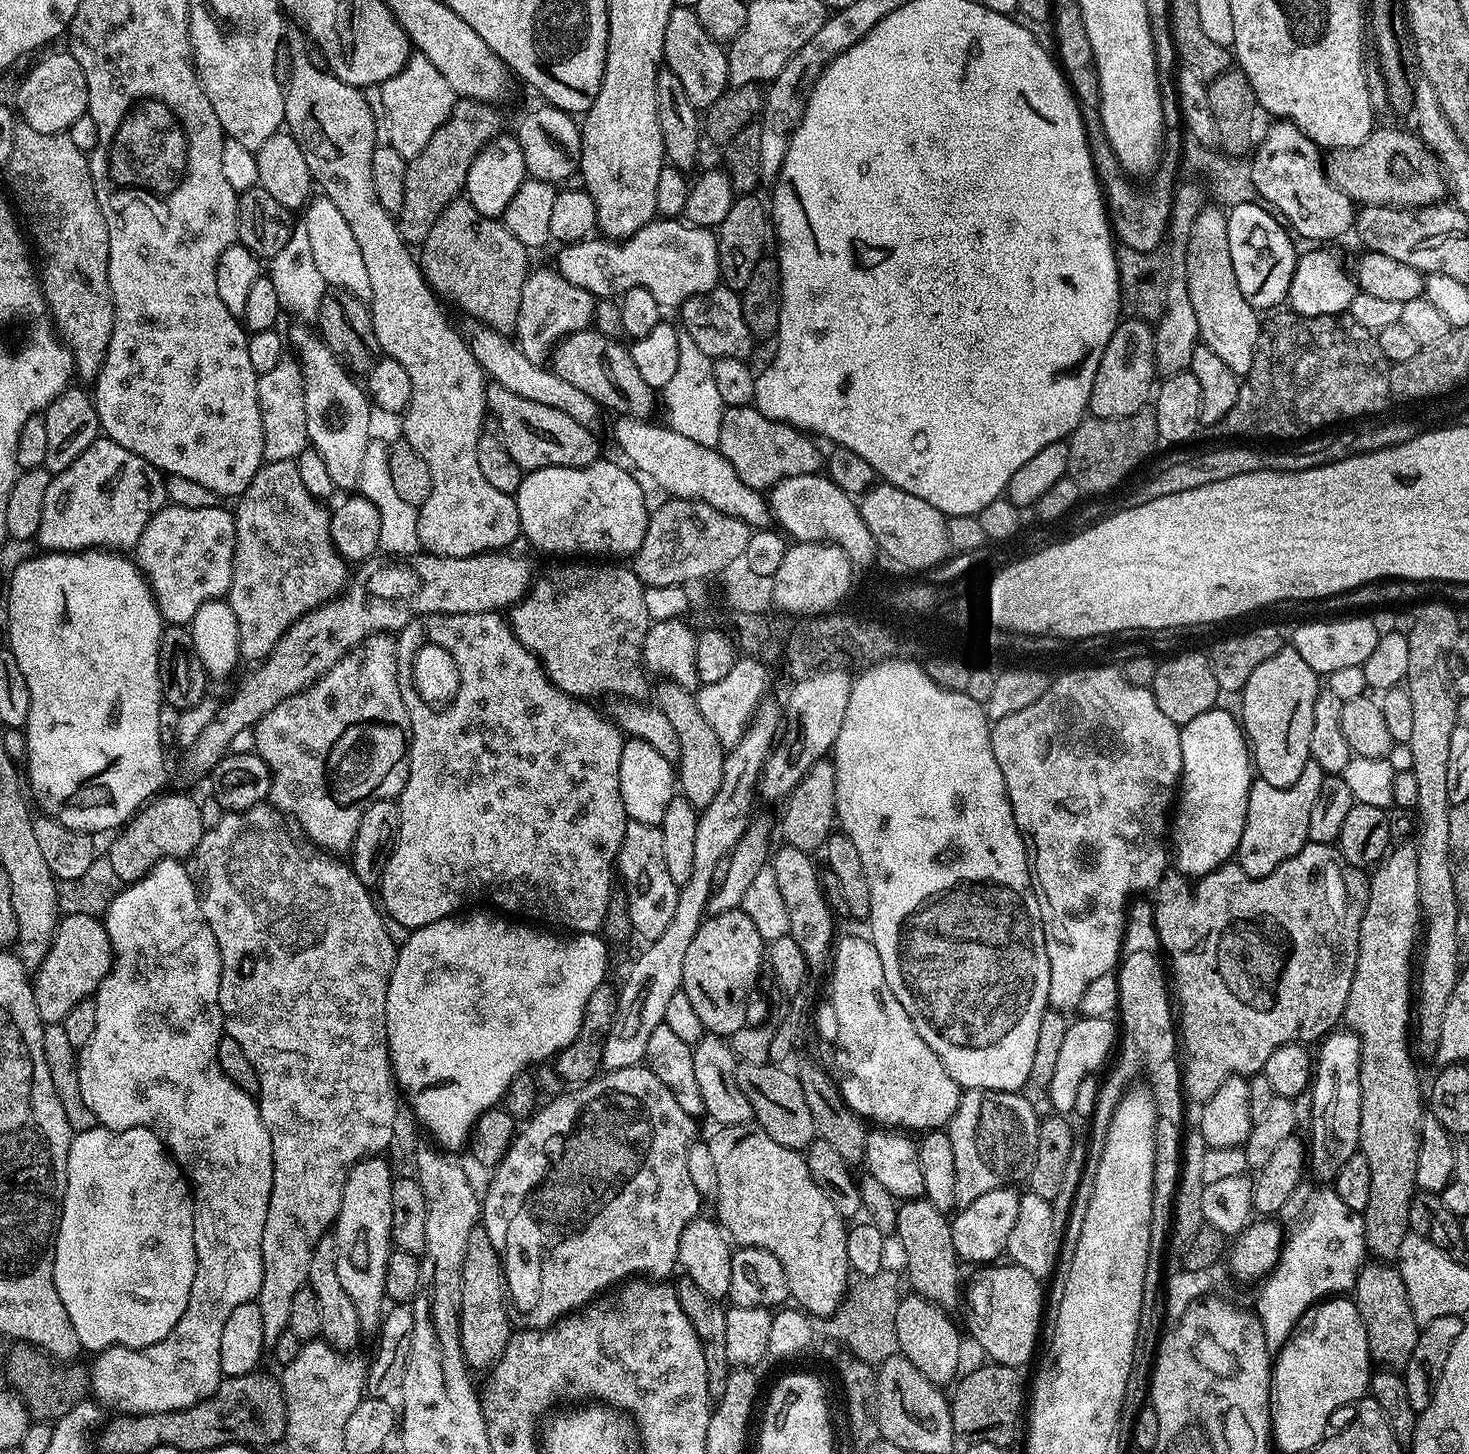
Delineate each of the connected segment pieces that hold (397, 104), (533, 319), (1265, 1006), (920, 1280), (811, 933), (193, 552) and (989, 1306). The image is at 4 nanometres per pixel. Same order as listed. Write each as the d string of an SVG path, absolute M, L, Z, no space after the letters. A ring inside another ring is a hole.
M422 54L409 55L406 66L398 74L394 74L384 84L379 85L380 108L384 111L382 128L388 131L387 143L392 145L404 160L413 160L419 152L434 138L434 130L450 118L452 108L456 105L456 91L438 74L434 62Z
M550 269L531 271L527 282L522 286L522 302L514 329L514 340L530 358L530 362L543 365L550 353L566 336L587 329L593 322L597 301L582 286L574 286Z
M1311 842L1305 844L1301 852L1294 854L1294 858L1286 858L1286 862L1278 866L1278 870L1262 878L1246 874L1235 862L1215 868L1213 872L1199 877L1195 882L1181 872L1175 870L1165 872L1154 889L1156 900L1154 899L1152 909L1160 946L1166 960L1168 955L1167 963L1170 965L1170 980L1174 985L1174 1000L1178 1005L1178 1040L1182 1045L1184 1094L1191 1103L1193 1100L1196 1106L1205 1104L1214 1094L1214 1090L1218 1090L1218 1086L1226 1082L1226 1078L1231 1076L1251 1078L1263 1073L1266 1058L1270 1058L1270 1054L1274 1054L1278 1046L1299 1043L1308 1046L1311 1045L1311 1040L1319 1042L1343 1021L1346 998L1350 998L1350 982L1354 982L1354 970L1358 962L1358 938L1362 914L1368 901L1368 881L1369 877L1361 869L1346 862L1339 847Z
M925 1198L903 1201L897 1209L895 1235L902 1246L906 1262L904 1272L907 1283L909 1280L913 1287L911 1289L917 1295L927 1297L940 1307L949 1306L948 1304L952 1304L956 1300L956 1291L959 1288L961 1291L962 1276L960 1280L959 1266L961 1267L961 1265L958 1263L954 1250L952 1225L947 1215L938 1211Z
M784 844L773 851L770 866L774 870L774 878L778 882L778 891L782 894L782 902L786 905L786 915L790 918L788 935L794 938L809 969L816 970L829 963L834 951L834 935L832 936L832 920L834 913L828 908L824 891L820 885L820 872L811 855L794 846Z
M169 503L159 508L142 538L136 543L134 559L148 578L152 597L168 626L191 625L194 614L206 602L227 597L232 585L236 553L236 518L223 506L190 510Z
M1011 1262L980 1266L973 1272L976 1273L966 1280L968 1328L989 1361L1019 1369L1036 1348L1040 1315L1044 1312L1042 1281L1030 1274L1030 1270L1022 1270L1022 1266Z

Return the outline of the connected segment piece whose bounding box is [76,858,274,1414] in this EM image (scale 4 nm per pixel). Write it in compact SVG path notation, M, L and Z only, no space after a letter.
M165 858L165 859L163 859L163 860L159 860L159 862L158 862L158 863L156 863L156 864L155 864L155 865L154 865L154 866L153 866L153 867L152 867L152 868L151 868L151 870L149 870L149 872L147 872L147 873L146 873L146 875L144 875L144 876L143 876L143 878L142 878L142 879L141 879L141 880L137 880L137 881L136 881L136 883L134 883L134 884L130 884L130 885L127 885L127 886L124 886L124 887L121 887L121 889L120 889L120 892L119 892L119 894L117 894L117 896L116 896L116 897L115 897L115 898L114 898L114 902L110 902L110 906L109 906L109 907L108 907L108 910L107 910L107 912L105 912L105 913L104 913L104 915L103 915L103 917L102 917L102 923L103 923L103 926L104 926L104 929L105 929L105 930L106 930L106 934L107 934L107 935L108 935L108 937L109 937L109 938L110 938L110 946L111 946L111 947L112 947L112 954L113 954L113 958L112 958L112 968L111 968L111 969L110 969L110 971L108 971L108 973L107 973L107 974L106 974L106 978L105 978L105 979L104 979L104 981L103 981L103 982L102 982L102 983L101 983L101 984L100 984L100 987L99 987L99 988L97 988L97 989L96 989L96 991L95 991L95 993L94 993L94 999L95 999L95 1001L96 1001L96 1005L97 1005L97 1006L98 1006L98 1023L96 1023L96 1024L95 1024L95 1026L94 1026L94 1034L93 1034L93 1036L92 1036L92 1037L91 1037L91 1038L90 1038L90 1042L89 1042L89 1043L88 1043L88 1044L87 1044L87 1045L86 1045L86 1047L85 1047L85 1048L82 1048L82 1049L79 1049L79 1052L78 1052L78 1059L77 1059L77 1062L76 1062L76 1065L77 1065L77 1066L78 1066L78 1086L82 1086L82 1098L83 1098L83 1100L85 1100L85 1102L86 1102L86 1106L90 1106L90 1110L94 1110L94 1114L95 1114L95 1115L96 1115L96 1123L97 1123L97 1125L100 1125L100 1126L103 1126L103 1127L106 1127L106 1128L110 1128L110 1129L124 1129L124 1128L130 1128L130 1127L144 1127L144 1128L151 1128L151 1129L153 1129L153 1130L155 1130L155 1131L156 1131L156 1132L157 1132L157 1133L159 1133L159 1135L160 1135L160 1136L161 1136L161 1137L162 1137L162 1139L163 1139L163 1143L164 1143L164 1146L165 1146L165 1148L166 1148L166 1149L167 1149L167 1151L169 1151L169 1152L171 1152L171 1154L172 1154L172 1158L173 1158L173 1160L175 1160L175 1161L176 1161L176 1163L177 1163L177 1164L179 1164L179 1165L180 1165L180 1168L181 1168L181 1170L182 1170L182 1171L184 1171L184 1174L185 1174L185 1176L187 1176L187 1178L188 1178L188 1183L189 1183L189 1185L190 1185L190 1187L191 1187L191 1189L192 1189L192 1201L193 1201L193 1202L194 1202L194 1246L195 1246L195 1247L196 1247L196 1277L195 1277L195 1278L194 1278L194 1286L193 1286L193 1287L192 1287L192 1289L191 1289L191 1290L190 1290L190 1302L189 1302L189 1303L188 1303L188 1305L187 1305L187 1306L186 1306L186 1310L185 1310L185 1311L184 1311L184 1313L183 1313L183 1314L182 1314L182 1318L181 1318L181 1319L180 1319L180 1321L179 1321L179 1322L178 1322L178 1326L174 1326L174 1330L170 1330L170 1334L169 1334L169 1335L168 1335L168 1337L167 1337L167 1338L166 1338L166 1339L165 1339L165 1340L163 1340L163 1341L162 1341L162 1342L158 1342L158 1343L157 1343L157 1344L155 1344L155 1345L154 1345L154 1346L146 1346L146 1347L145 1347L145 1348L108 1348L108 1349L107 1349L107 1350L105 1350L105 1351L104 1351L104 1352L102 1352L102 1353L99 1353L99 1355L97 1355L97 1356L96 1356L96 1357L95 1357L95 1359L93 1359L93 1360L96 1360L96 1361L94 1361L94 1362L93 1362L93 1364L90 1364L90 1392L91 1392L91 1395L92 1395L92 1396L93 1396L93 1397L95 1397L95 1399L96 1399L96 1400L97 1400L97 1401L99 1401L99 1403L100 1403L100 1404L101 1404L101 1405L104 1405L104 1406L107 1406L107 1404L113 1404L113 1406L114 1406L114 1407L116 1407L116 1408L120 1408L120 1409L116 1409L116 1410L119 1410L119 1411L120 1411L120 1412L121 1412L121 1413L124 1413L124 1414L150 1414L150 1413L151 1413L151 1412L165 1412L165 1411L166 1411L166 1410L182 1410L182 1409L183 1409L183 1408L189 1408L189 1407L190 1407L190 1406L194 1406L194 1405L195 1405L195 1404L196 1404L196 1403L198 1403L198 1402L199 1402L199 1400L204 1400L204 1399L206 1399L206 1398L207 1398L207 1396L209 1396L209 1395L210 1395L210 1394L214 1394L214 1390L215 1390L215 1389L216 1389L216 1388L217 1388L217 1386L218 1386L218 1385L219 1385L219 1384L220 1384L220 1382L221 1382L221 1379L222 1379L222 1373L221 1373L221 1371L220 1371L220 1351L221 1351L221 1350L222 1350L222 1326L226 1326L226 1318L230 1318L230 1310L235 1310L235 1308L236 1308L236 1307L237 1307L237 1306L242 1306L242 1305L243 1305L243 1304L251 1304L251 1303L253 1303L253 1301L255 1301L255 1300L256 1300L256 1299L257 1299L257 1297L259 1297L259 1294L260 1294L260 1287L261 1287L261 1286L262 1286L262 1274L263 1274L263 1273L264 1273L264 1263L263 1263L263 1262L262 1262L262 1226L266 1226L266 1214L267 1214L267 1213L268 1213L268 1207L269 1207L269 1206L270 1206L270 1190L271 1190L271 1189L272 1189L272 1183L273 1183L273 1182L274 1182L274 1166L273 1166L273 1165L272 1165L272 1143L271 1143L271 1142L270 1142L270 1134L269 1134L269 1133L268 1133L268 1131L267 1131L267 1130L266 1130L266 1122L262 1122L262 1114L261 1114L261 1113L260 1113L260 1106L259 1106L259 1103L258 1103L258 1100L257 1100L257 1097L255 1097L255 1096L251 1096L251 1095L250 1095L250 1094L246 1094L246 1090L242 1090L242 1089L241 1089L241 1088L239 1088L239 1087L238 1087L238 1086L234 1086L234 1082L230 1082L230 1078L226 1078L226 1074L222 1074L222 1066L218 1066L218 1058L217 1058L217 1057L216 1057L216 1047L217 1047L217 1046L218 1046L218 1042L219 1042L219 1041L220 1041L220 1037L221 1037L221 1036L223 1036L223 1035L225 1035L225 1031L224 1031L224 1015L222 1015L222 1013L221 1013L221 1012L220 1012L220 999L219 999L219 998L218 998L218 990L219 990L219 989L220 989L220 971L221 971L221 970L222 970L222 962L221 962L221 961L220 961L220 951L219 951L219 950L218 950L218 942L217 942L217 941L216 941L216 939L215 939L215 938L214 938L214 930L210 930L210 926L209 926L209 925L208 925L208 923L207 923L207 922L206 922L206 918L205 918L205 917L204 917L204 911L203 911L203 910L202 910L202 906L201 906L201 905L200 905L200 892L199 892L199 891L198 891L198 884L197 884L197 881L196 881L196 880L195 880L195 879L194 879L194 876L193 876L193 880L194 880L194 881L192 881L192 876L191 876L191 874L190 874L190 873L188 873L188 872L187 872L187 870L186 870L186 869L184 869L184 868L183 868L183 867L184 867L184 866L185 866L185 865L184 865L184 864L183 864L183 863L181 863L181 861L178 861L178 860L173 860L173 859L171 859L171 858Z

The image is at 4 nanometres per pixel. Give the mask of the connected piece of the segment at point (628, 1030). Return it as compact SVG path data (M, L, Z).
M772 698L765 699L764 703L760 705L757 712L752 715L752 721L748 724L748 729L742 734L742 738L736 743L734 747L724 757L724 765L722 766L722 786L718 786L718 794L714 794L714 802L710 802L710 806L706 806L698 815L698 830L694 834L694 870L690 874L690 879L687 880L678 888L678 906L674 906L674 918L670 918L670 926L666 926L666 930L662 930L662 934L659 938L651 941L647 945L648 949L637 958L632 964L632 969L628 972L628 977L624 980L624 985L618 988L618 995L616 997L616 1012L612 1015L612 1024L609 1026L608 1031L604 1033L602 1041L602 1047L600 1050L600 1063L607 1071L613 1072L614 1070L622 1070L623 1068L637 1067L643 1061L646 1054L646 1042L650 1042L650 1034L654 1034L654 1030L658 1030L658 1026L663 1024L666 1018L666 1006L670 1002L670 998L674 998L676 992L681 991L682 988L682 962L686 962L686 949L690 947L690 942L694 942L694 934L698 934L700 925L704 923L706 919L706 911L708 909L708 899L712 896L714 891L714 885L712 879L714 878L714 869L717 868L718 862L722 859L728 858L728 855L736 847L736 843L742 838L744 831L748 829L750 823L750 815L748 816L748 807L752 804L752 796L754 800L754 793L757 791L760 783L760 771L764 768L764 763L769 754L771 754L773 747L778 739L778 733L782 728L782 708L779 703L775 704Z

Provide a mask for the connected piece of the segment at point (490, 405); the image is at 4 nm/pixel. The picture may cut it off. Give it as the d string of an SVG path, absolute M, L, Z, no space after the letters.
M495 382L485 387L484 399L491 419L492 416L496 419L500 439L521 470L550 466L585 468L601 459L600 444L591 432L593 429L570 418L570 414L554 410L554 406L542 406L542 402L530 402L530 398L522 398L514 394L514 390L506 390L506 386Z

